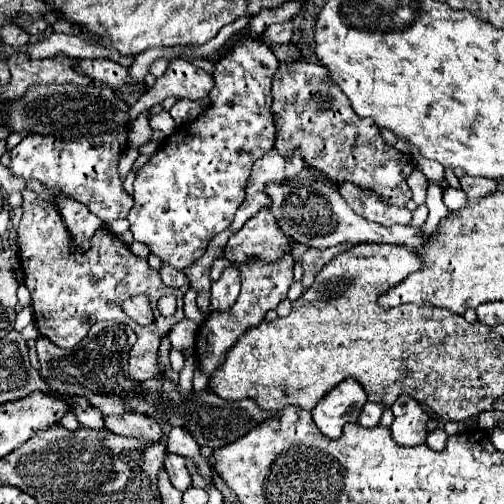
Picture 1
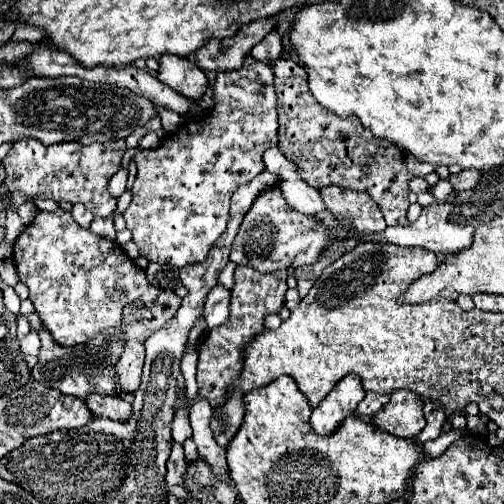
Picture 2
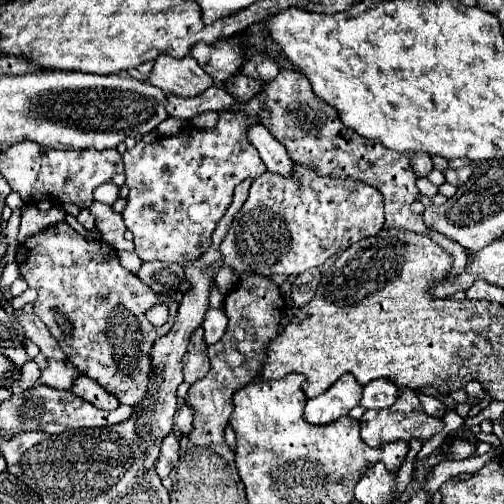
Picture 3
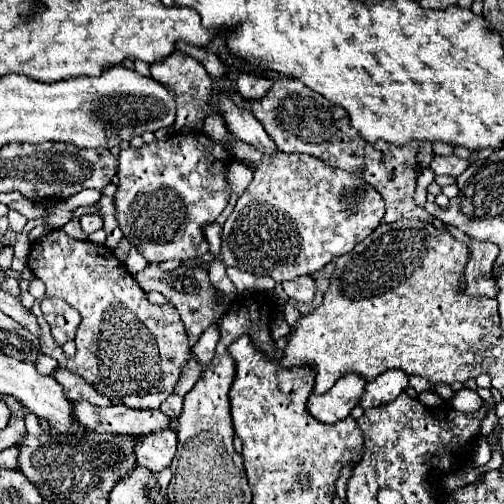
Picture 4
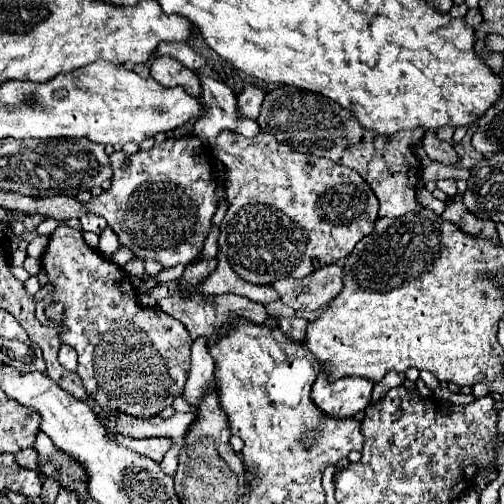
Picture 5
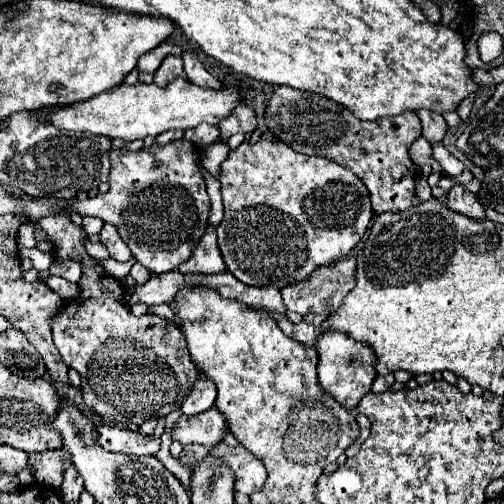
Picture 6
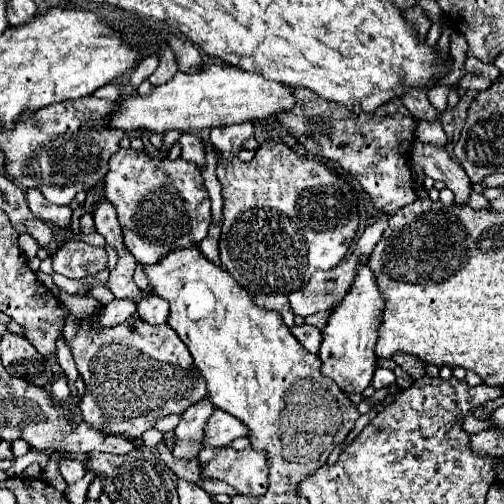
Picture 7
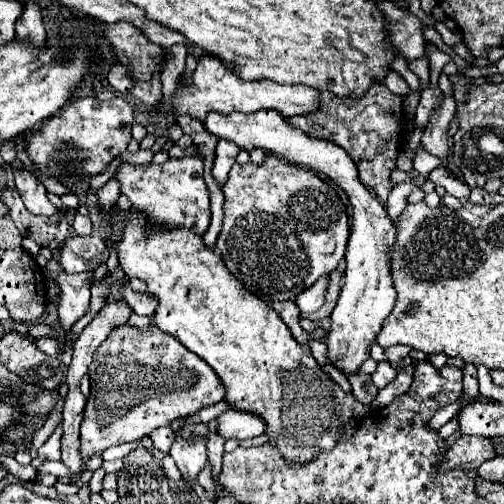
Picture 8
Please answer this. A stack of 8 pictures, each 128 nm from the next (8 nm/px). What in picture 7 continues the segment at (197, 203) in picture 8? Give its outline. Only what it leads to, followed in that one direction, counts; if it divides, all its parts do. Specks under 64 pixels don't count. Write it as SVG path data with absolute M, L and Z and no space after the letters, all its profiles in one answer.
M120 148L110 156L104 200L116 208L124 244L140 264L158 264L164 254L194 246L208 234L210 200L196 164L176 158L150 158L146 150Z

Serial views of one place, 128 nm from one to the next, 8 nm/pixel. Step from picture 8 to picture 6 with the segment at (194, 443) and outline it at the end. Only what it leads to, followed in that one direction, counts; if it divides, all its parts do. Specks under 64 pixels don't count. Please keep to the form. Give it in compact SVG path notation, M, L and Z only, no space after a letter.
M198 374L196 384L192 386L190 394L182 400L182 412L184 416L194 416L200 412L206 412L214 406L216 400L216 388L212 380L204 380L204 376Z

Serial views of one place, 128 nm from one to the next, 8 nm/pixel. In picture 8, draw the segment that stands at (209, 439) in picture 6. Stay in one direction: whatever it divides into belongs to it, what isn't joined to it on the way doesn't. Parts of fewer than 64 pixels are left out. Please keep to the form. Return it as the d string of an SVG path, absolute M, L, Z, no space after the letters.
M226 410L224 414L220 414L216 418L218 422L218 434L228 440L228 438L236 438L236 440L244 440L244 438L254 438L264 434L264 422L258 420L258 416L254 414L246 414L246 412L238 412L238 410Z

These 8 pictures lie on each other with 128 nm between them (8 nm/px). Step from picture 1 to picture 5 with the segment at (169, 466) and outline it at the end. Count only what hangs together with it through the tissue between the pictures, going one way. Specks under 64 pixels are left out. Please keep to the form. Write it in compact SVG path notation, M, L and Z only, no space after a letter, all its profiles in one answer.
M110 434L110 438L124 448L130 448L142 456L152 458L154 462L162 462L164 454L174 446L174 442L168 438L142 438L142 440L138 440L138 438L126 438L126 436L116 436L116 434Z

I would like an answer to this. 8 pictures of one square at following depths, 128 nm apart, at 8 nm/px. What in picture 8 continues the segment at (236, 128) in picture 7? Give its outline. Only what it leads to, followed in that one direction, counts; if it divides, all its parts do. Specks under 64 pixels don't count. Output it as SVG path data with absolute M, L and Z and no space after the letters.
M218 140L216 146L216 160L214 160L214 168L212 168L212 176L216 176L216 180L222 184L226 182L224 178L228 178L228 170L230 166L236 162L236 156L242 148L232 144L230 140Z

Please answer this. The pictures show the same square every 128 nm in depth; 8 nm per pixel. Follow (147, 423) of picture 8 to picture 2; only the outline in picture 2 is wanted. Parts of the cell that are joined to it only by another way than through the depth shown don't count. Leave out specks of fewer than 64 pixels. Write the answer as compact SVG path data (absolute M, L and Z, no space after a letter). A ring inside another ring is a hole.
M40 210L34 216L34 220L14 242L14 264L20 282L24 282L30 290L30 300L44 328L62 346L83 344L104 328L120 326L122 308L128 302L142 300L148 306L148 310L154 314L152 320L124 324L128 344L116 366L120 388L124 392L134 392L140 384L146 338L172 320L172 316L176 316L182 300L172 290L160 290L152 286L146 278L146 272L126 256L120 244L80 228L72 220L70 212L64 210ZM164 304L168 304L170 310L164 310Z

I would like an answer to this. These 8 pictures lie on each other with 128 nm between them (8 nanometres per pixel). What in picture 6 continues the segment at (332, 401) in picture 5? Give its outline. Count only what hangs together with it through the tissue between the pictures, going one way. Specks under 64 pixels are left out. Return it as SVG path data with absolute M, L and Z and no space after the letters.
M324 332L322 336L318 336L316 350L320 356L320 362L318 362L320 388L328 396L336 398L336 402L342 404L346 410L356 408L358 402L370 392L372 382L376 378L376 370L372 366L372 362L374 362L372 350L366 348L366 344L360 344L360 342L352 340L346 334L340 334L340 332Z

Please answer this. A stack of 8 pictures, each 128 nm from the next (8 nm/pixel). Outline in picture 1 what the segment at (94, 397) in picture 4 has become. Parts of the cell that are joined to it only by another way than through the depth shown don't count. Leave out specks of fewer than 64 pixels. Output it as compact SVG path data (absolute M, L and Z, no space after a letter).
M124 412L120 416L106 416L106 428L120 436L144 438L148 442L162 442L162 428L156 420L140 416L136 412Z

